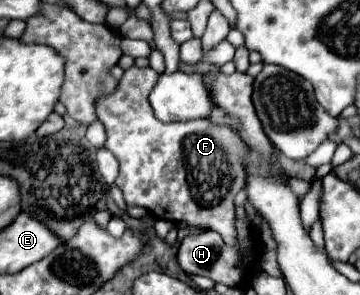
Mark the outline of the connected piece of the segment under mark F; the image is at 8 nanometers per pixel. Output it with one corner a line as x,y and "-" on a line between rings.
133,65
123,73
111,95
97,99
97,119
107,129
105,147
119,161
115,185
121,189
127,205
143,207
157,219
185,221
195,229
217,231
225,243
237,245
233,199
245,187
241,159
245,145
231,129
217,127
205,119
161,123
149,103
149,93
157,79
159,73
151,67
141,69

